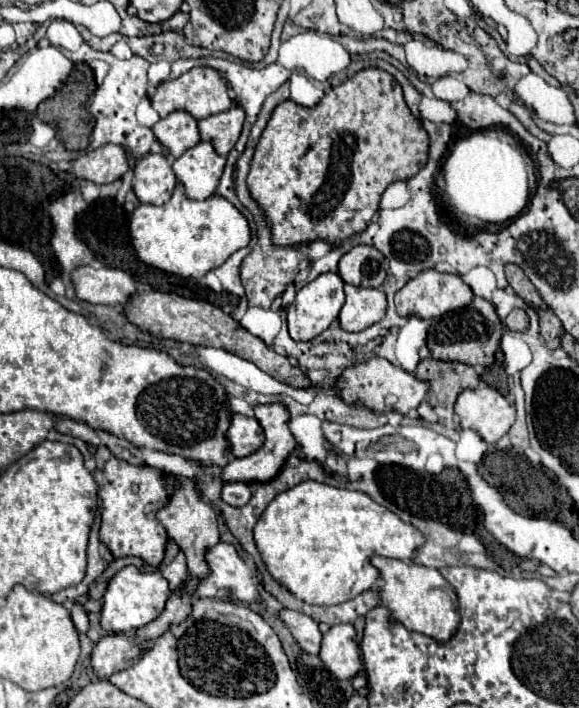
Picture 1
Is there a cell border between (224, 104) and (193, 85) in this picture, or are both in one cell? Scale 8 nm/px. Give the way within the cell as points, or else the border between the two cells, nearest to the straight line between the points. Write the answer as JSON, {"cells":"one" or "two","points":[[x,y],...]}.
{"cells":"one","points":[[212,87]]}

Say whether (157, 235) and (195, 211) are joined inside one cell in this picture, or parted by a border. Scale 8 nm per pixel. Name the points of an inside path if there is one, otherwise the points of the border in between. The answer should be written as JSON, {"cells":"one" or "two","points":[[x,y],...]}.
{"cells":"one","points":[[157,233]]}

